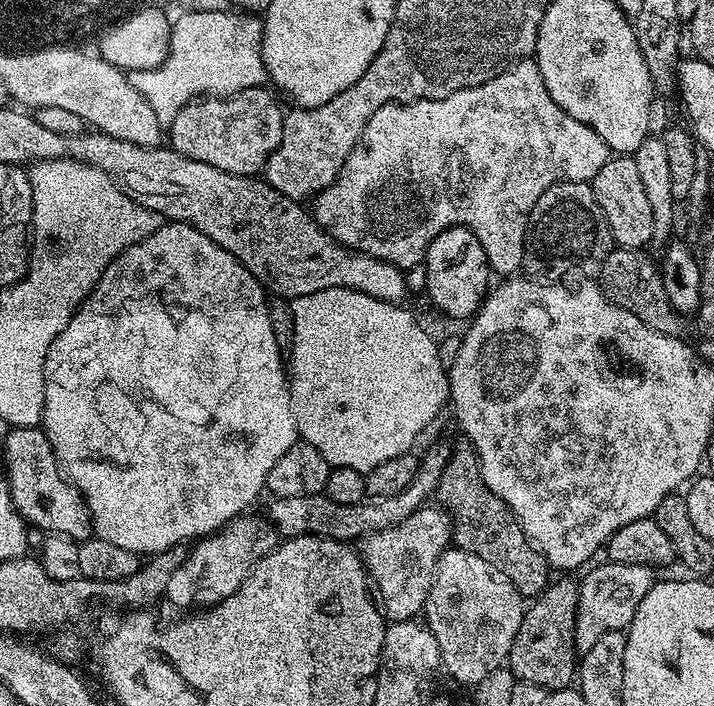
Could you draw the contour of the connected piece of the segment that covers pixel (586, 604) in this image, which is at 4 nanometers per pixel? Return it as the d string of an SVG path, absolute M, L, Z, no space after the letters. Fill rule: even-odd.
M603 563L597 568L589 567L583 573L583 575L585 574L584 580L579 581L580 593L574 622L574 638L577 653L580 654L587 654L590 646L594 646L594 642L598 642L598 638L602 638L602 634L627 629L642 598L646 598L646 594L652 589L654 583L653 569L646 566Z

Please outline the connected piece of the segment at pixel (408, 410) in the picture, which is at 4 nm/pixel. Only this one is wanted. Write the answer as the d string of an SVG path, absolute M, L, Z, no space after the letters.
M331 288L318 290L318 294L306 294L291 301L292 308L292 360L290 356L290 383L288 389L292 395L294 422L299 439L305 444L314 446L322 458L333 468L349 468L352 472L367 474L373 472L382 462L390 462L390 458L398 458L398 454L413 451L416 439L428 428L428 423L449 403L448 373L446 364L440 361L440 352L432 341L432 336L407 312L407 307L382 302L378 298L370 298L370 294L362 294L349 288Z

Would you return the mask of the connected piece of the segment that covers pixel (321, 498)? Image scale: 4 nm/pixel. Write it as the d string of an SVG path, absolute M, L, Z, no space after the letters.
M442 444L432 445L421 457L418 474L410 481L406 490L398 490L393 496L379 497L372 504L347 504L344 500L331 500L328 494L306 494L298 498L285 496L273 499L272 505L266 511L267 519L271 520L284 538L293 536L324 536L327 540L342 540L345 542L359 541L360 537L368 536L371 532L386 530L396 526L405 518L410 518L418 509L425 507L435 495L442 470L451 456L451 447Z

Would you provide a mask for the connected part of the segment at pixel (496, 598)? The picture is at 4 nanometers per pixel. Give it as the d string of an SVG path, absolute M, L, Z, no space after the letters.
M450 546L440 556L436 567L436 577L432 580L432 589L428 600L424 603L423 619L428 629L438 638L438 650L443 671L448 671L460 684L475 686L495 668L501 667L510 654L510 646L514 646L514 638L518 634L520 620L526 607L525 597L520 591L490 562L482 562L478 554L470 554L461 548Z

